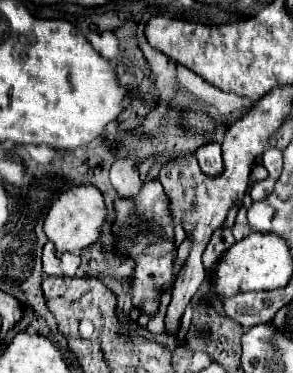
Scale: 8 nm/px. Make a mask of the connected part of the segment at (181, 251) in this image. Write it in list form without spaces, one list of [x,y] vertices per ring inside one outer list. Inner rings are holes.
[[[185,238],[183,243],[180,245],[177,251],[177,258],[175,259],[175,266],[174,266],[174,274],[177,276],[179,271],[181,270],[184,262],[186,261],[190,249],[191,249],[191,239]]]

